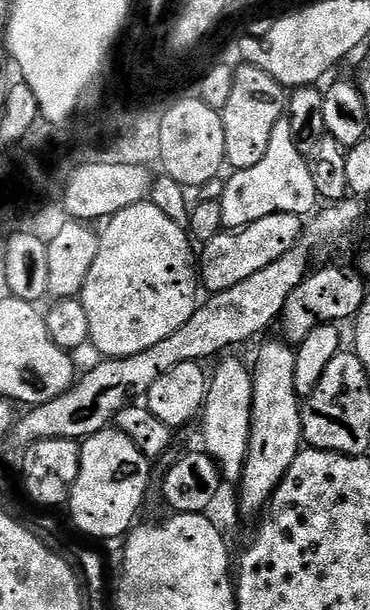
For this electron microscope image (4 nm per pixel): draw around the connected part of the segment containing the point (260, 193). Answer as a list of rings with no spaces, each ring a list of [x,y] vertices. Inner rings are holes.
[[[282,120],[274,124],[274,130],[270,132],[270,145],[266,147],[262,160],[254,164],[254,168],[237,170],[229,175],[219,200],[225,231],[241,230],[265,216],[275,214],[308,216],[317,209],[318,195],[314,188],[314,180],[310,180],[305,155],[296,153],[294,144],[291,143],[287,121]]]

